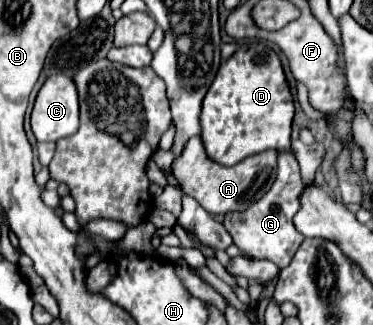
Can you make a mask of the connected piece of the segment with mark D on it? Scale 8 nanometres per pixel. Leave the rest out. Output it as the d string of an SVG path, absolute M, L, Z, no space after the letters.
M261 42L243 44L229 60L225 60L203 100L199 124L201 124L201 140L207 156L221 166L235 166L247 156L259 154L269 148L291 148L291 122L293 122L295 106L291 98L291 90L281 68L279 56Z

